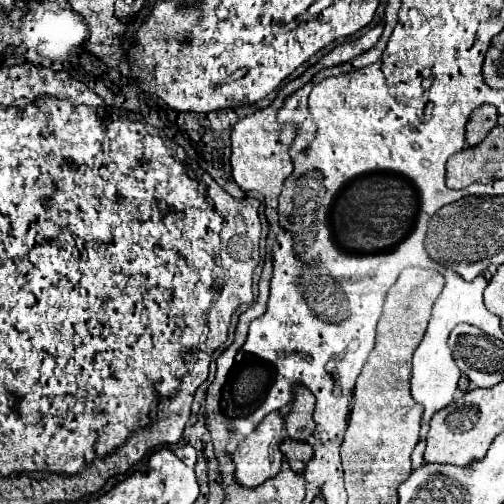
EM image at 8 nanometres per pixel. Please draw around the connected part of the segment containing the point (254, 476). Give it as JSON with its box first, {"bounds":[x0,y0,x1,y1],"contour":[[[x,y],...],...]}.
{"bounds":[233,411,285,487],"contour":[[[273,411],[269,413],[259,425],[257,429],[253,429],[251,435],[247,435],[235,449],[233,453],[233,461],[235,461],[235,481],[239,481],[245,487],[257,487],[263,481],[267,481],[267,477],[275,477],[281,469],[281,441],[285,439],[285,425],[283,425],[283,415],[281,411]]]}

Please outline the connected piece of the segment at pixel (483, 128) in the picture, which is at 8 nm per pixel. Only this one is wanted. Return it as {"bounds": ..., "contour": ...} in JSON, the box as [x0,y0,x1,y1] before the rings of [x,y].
{"bounds":[467,105,497,145],"contour":[[[481,105],[475,109],[473,117],[469,119],[469,125],[467,125],[467,143],[469,145],[479,145],[487,133],[497,125],[497,107],[495,105]]]}

